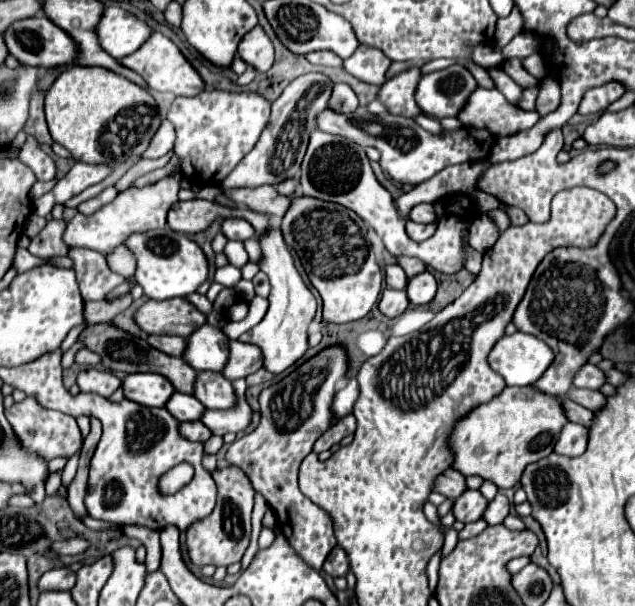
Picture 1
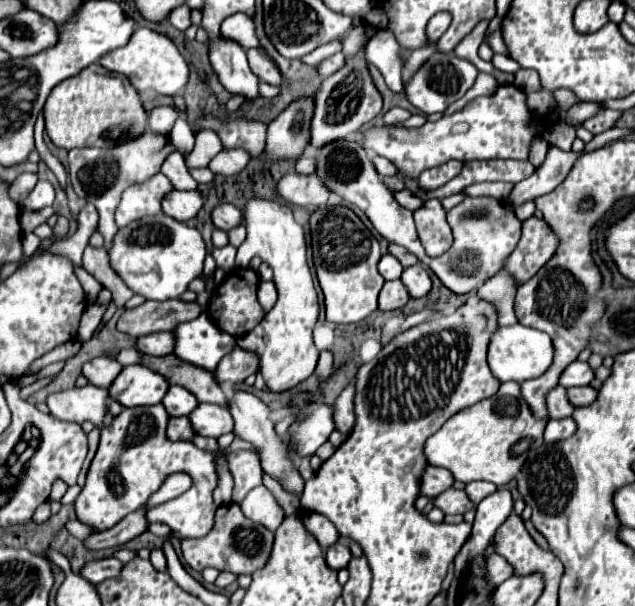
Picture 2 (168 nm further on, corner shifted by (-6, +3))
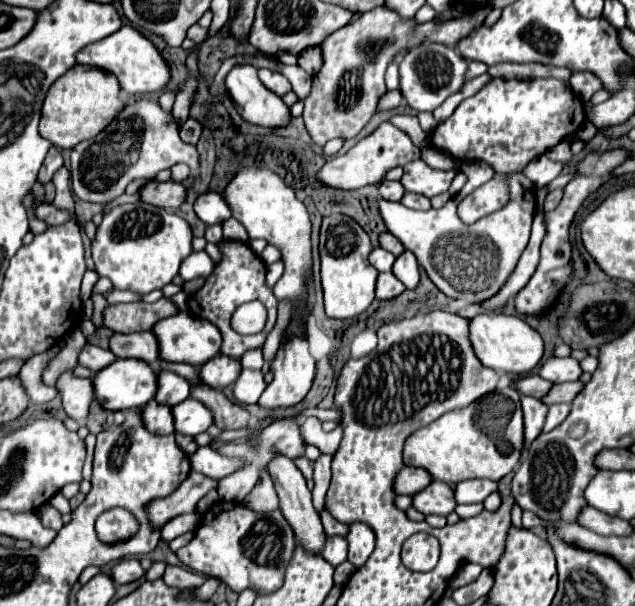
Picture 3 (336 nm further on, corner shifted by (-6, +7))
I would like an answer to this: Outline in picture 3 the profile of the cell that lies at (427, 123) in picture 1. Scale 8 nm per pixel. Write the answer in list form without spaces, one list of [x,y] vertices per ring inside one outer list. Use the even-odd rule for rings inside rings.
[[[383,122],[377,126],[377,130],[373,134],[361,138],[347,154],[327,160],[317,170],[315,178],[323,186],[329,186],[335,190],[357,190],[367,184],[379,182],[387,170],[391,170],[395,166],[405,166],[407,162],[417,160],[419,156],[421,156],[421,150],[411,142],[411,138],[403,130],[395,128],[391,122]]]

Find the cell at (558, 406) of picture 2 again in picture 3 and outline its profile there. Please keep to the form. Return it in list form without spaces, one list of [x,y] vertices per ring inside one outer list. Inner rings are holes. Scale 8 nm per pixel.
[[[531,374],[531,376],[527,376],[527,378],[521,378],[519,382],[517,382],[517,386],[519,386],[519,390],[521,390],[521,394],[527,394],[527,396],[533,396],[533,398],[543,398],[549,390],[551,390],[551,382],[547,382],[547,380],[543,380],[541,376],[537,376],[537,374]]]

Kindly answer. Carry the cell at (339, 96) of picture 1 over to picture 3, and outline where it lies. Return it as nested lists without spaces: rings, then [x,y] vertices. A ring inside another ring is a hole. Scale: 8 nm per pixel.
[[[380,6],[365,12],[353,24],[347,24],[345,28],[339,28],[337,32],[333,32],[321,44],[323,68],[313,76],[313,88],[305,98],[303,118],[313,142],[317,146],[325,146],[325,142],[333,138],[351,140],[365,128],[365,124],[377,112],[377,104],[381,96],[387,92],[383,76],[385,76],[387,64],[399,50],[407,46],[415,46],[423,40],[441,42],[445,46],[455,48],[455,44],[459,44],[459,40],[463,40],[467,32],[483,24],[487,12],[489,12],[487,8],[479,8],[477,12],[469,12],[461,18],[453,18],[443,24],[427,22],[427,24],[415,26],[415,20],[401,20],[395,12],[391,12],[391,9]]]

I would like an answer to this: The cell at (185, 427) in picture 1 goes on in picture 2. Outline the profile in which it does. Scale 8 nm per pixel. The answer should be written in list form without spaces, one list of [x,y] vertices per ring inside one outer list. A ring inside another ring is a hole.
[[[187,416],[167,420],[167,438],[169,440],[191,440],[193,436],[195,436],[195,432],[191,432],[191,424],[189,424]]]

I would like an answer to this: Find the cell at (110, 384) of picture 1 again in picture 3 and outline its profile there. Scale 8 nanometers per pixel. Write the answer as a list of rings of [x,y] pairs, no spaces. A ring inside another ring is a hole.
[[[87,344],[79,354],[79,364],[89,368],[91,372],[99,372],[105,366],[113,364],[115,360],[117,360],[117,356],[111,350],[103,350],[103,348],[93,346],[93,344]]]

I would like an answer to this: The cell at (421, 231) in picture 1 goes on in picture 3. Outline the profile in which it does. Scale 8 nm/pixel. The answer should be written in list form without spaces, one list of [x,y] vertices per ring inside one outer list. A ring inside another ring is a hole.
[[[407,192],[407,194],[403,196],[401,204],[405,204],[407,208],[413,208],[413,210],[429,210],[429,208],[431,208],[429,198],[419,196],[419,194],[411,194],[411,192]]]

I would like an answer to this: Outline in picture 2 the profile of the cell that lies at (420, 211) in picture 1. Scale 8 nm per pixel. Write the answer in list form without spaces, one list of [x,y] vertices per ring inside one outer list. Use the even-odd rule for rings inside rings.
[[[407,190],[393,192],[393,196],[395,196],[395,200],[397,200],[403,208],[407,208],[407,210],[411,210],[411,212],[423,204],[423,200],[419,200],[419,196],[415,196],[413,192],[407,192]]]

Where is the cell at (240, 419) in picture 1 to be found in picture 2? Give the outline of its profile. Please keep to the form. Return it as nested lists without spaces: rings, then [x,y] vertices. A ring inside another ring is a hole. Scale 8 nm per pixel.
[[[199,404],[187,418],[199,436],[219,438],[233,428],[233,416],[227,408],[219,408],[217,404]]]

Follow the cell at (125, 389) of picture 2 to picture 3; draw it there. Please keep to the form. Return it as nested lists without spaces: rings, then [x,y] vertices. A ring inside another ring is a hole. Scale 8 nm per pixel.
[[[117,358],[111,366],[97,372],[95,380],[95,398],[101,402],[107,410],[129,410],[129,408],[141,408],[149,400],[155,398],[157,392],[157,372],[143,360],[135,358]]]

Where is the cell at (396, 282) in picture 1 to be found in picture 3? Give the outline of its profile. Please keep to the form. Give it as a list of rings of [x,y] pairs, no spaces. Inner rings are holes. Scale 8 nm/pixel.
[[[373,248],[371,256],[369,256],[369,262],[379,270],[379,272],[391,272],[393,268],[393,262],[395,262],[395,256],[383,248]]]

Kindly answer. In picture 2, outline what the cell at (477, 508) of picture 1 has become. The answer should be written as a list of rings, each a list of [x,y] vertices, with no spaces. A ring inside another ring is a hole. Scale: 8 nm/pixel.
[[[449,488],[447,492],[435,496],[433,506],[439,508],[443,514],[465,514],[467,510],[473,508],[473,504],[467,500],[467,494],[455,488]]]

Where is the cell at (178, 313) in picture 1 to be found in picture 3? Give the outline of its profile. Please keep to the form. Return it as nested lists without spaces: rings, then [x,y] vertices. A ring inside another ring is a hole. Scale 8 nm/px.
[[[159,298],[153,304],[131,302],[131,304],[115,304],[105,310],[105,326],[113,332],[141,332],[153,330],[155,322],[177,314],[179,308],[171,298]]]

